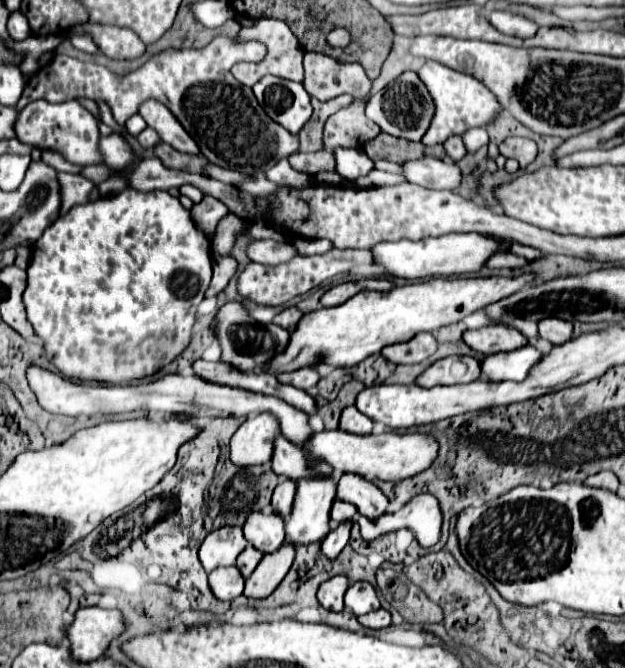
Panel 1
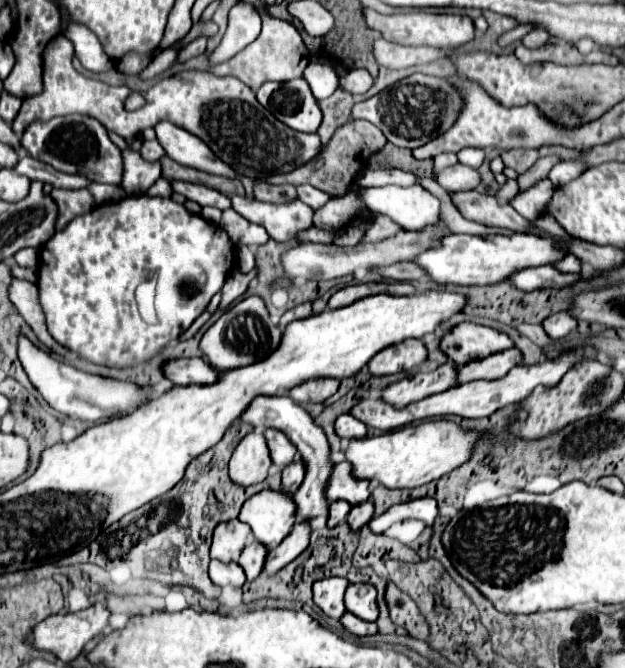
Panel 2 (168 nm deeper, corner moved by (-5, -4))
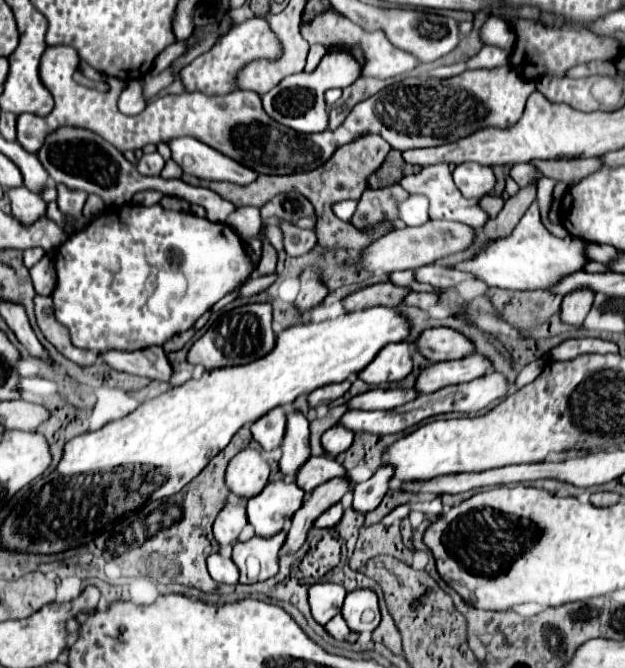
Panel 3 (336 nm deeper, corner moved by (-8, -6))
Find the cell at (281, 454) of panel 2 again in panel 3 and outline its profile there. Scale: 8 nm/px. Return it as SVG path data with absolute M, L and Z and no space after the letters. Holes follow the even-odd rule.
M275 408L275 410L267 412L265 416L261 416L261 418L251 426L253 440L259 442L263 450L273 450L273 448L281 446L283 432L285 432L285 424L287 424L285 412L283 412L281 408Z

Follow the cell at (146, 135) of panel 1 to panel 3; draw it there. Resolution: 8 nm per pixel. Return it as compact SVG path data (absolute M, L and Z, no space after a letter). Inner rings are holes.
M159 152L155 154L143 154L143 158L137 162L137 170L143 176L159 176L163 170L163 158L159 156Z

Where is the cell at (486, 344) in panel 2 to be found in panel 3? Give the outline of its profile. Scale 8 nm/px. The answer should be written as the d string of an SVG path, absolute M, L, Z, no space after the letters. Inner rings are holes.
M427 328L419 334L415 346L429 362L459 360L473 352L473 344L451 328Z

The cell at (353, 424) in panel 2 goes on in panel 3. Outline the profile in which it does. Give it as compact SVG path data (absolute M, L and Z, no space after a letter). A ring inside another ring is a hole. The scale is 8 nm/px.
M339 424L333 426L333 428L329 428L321 436L321 446L323 446L325 454L331 456L331 458L335 458L341 452L345 452L351 446L351 442L353 442L353 432L347 430L347 428L343 428L343 426L339 426Z

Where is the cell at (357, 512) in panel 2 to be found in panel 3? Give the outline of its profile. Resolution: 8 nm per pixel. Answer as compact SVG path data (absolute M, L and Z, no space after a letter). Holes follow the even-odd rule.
M383 464L377 468L377 472L369 480L357 484L353 490L353 494L355 494L353 508L363 514L367 514L369 510L375 510L389 490L389 480L393 476L393 470L395 468Z

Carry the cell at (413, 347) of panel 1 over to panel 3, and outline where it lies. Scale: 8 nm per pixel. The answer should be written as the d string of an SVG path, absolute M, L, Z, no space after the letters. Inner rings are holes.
M399 342L399 344L387 344L387 348L383 348L379 356L375 356L375 360L367 368L363 368L363 372L359 372L357 376L367 384L379 386L403 380L411 370L413 364L409 344Z

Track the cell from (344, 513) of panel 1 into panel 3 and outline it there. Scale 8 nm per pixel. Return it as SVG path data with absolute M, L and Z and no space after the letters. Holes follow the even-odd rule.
M335 504L331 506L327 512L323 512L317 520L315 520L315 528L329 528L329 526L335 526L343 516L343 506L341 504Z

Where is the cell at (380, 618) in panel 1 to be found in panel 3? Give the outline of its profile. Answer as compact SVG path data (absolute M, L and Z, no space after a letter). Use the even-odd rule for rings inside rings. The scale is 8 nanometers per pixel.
M335 616L333 620L329 620L325 624L325 630L335 638L335 640L343 640L343 642L353 642L355 640L355 634L347 628L345 620L341 616Z

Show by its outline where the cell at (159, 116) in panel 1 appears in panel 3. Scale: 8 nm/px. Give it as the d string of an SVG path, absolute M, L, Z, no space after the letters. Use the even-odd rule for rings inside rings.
M177 138L171 144L173 160L183 168L185 174L203 180L221 180L239 186L247 186L257 178L257 172L223 156L221 152L205 146L195 138Z

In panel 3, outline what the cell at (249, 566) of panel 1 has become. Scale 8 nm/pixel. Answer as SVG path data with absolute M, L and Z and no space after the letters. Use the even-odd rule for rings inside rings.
M281 530L275 536L253 536L247 542L237 542L233 548L233 562L239 568L239 584L253 584L273 578L279 570L279 550L287 532Z

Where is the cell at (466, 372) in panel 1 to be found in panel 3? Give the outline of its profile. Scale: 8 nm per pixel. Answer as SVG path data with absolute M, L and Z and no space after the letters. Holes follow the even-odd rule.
M369 390L365 394L359 394L347 402L347 410L391 410L397 406L403 406L405 402L415 400L419 394L411 390Z

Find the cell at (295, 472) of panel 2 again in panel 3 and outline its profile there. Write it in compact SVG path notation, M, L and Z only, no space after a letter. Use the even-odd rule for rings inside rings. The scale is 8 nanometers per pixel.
M293 410L287 416L287 430L283 436L281 450L283 450L283 456L279 460L281 472L289 478L295 478L299 464L303 464L303 460L311 456L309 454L309 422L299 410Z

